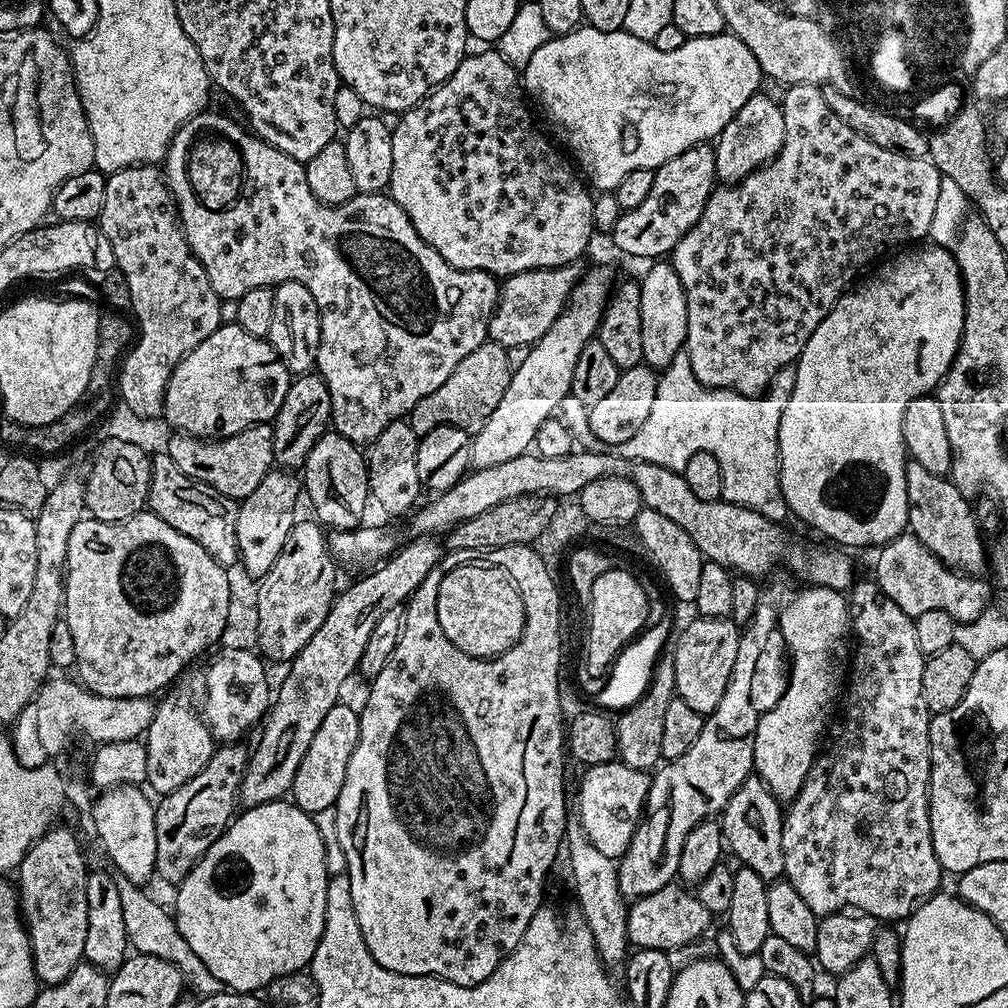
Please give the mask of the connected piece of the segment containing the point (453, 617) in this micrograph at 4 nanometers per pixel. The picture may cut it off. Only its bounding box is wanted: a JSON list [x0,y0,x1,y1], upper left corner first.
[438,564,525,659]

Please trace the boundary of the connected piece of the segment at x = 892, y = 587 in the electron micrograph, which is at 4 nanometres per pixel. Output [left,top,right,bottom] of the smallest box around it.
[876,534,992,624]

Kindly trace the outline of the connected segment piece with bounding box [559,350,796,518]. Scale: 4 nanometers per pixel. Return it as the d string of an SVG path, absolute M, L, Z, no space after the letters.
M687 351L674 354L674 362L666 366L658 376L658 390L654 394L654 403L650 409L650 418L627 442L614 446L602 442L590 429L588 408L569 394L560 403L560 419L570 430L575 445L592 454L606 454L613 450L617 456L623 456L629 462L641 460L654 462L654 466L666 466L666 470L683 473L686 462L699 452L709 452L718 458L718 466L722 466L724 479L723 499L729 504L737 504L749 508L769 518L784 518L789 515L788 504L780 489L780 451L778 450L778 426L782 422L782 410L786 410L786 402L790 402L790 394L796 381L795 367L784 368L772 379L769 388L759 396L743 396L725 388L708 388L698 378L694 378L694 370L690 366Z

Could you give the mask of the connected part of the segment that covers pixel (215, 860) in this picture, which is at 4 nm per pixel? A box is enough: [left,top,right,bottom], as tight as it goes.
[174,798,329,994]

